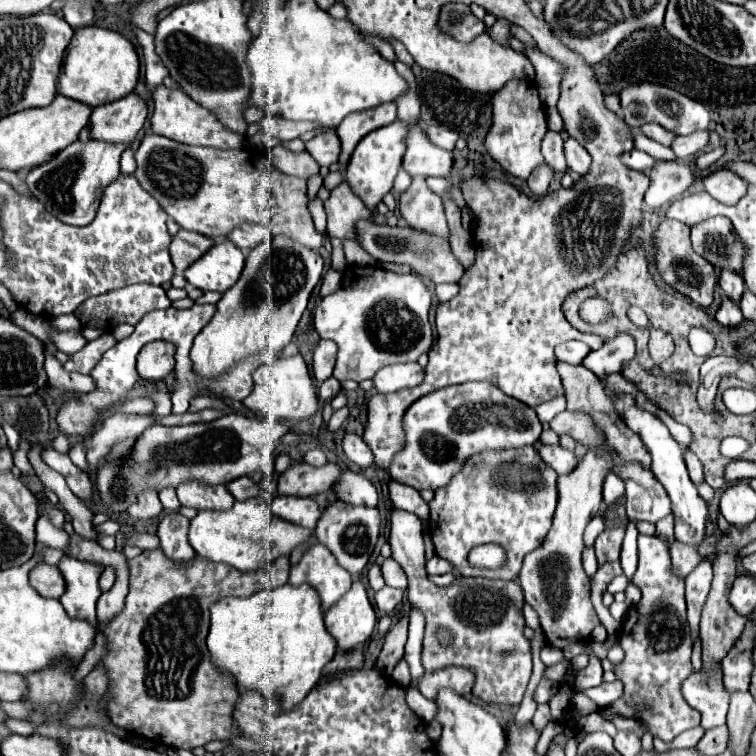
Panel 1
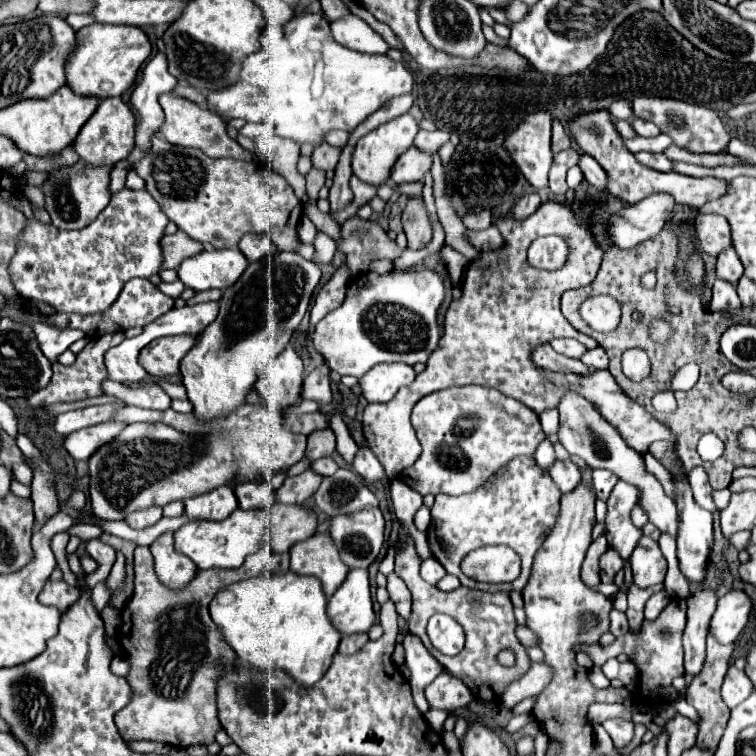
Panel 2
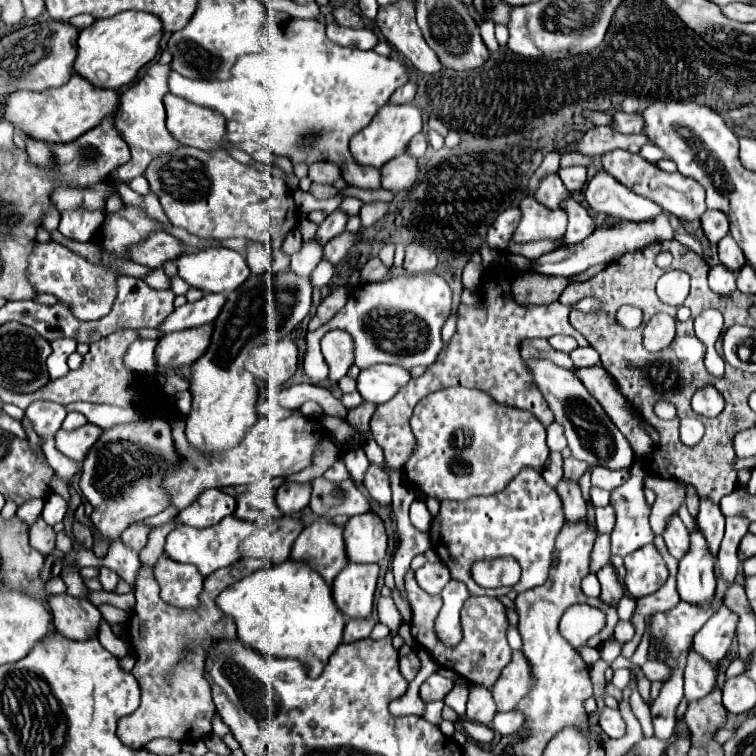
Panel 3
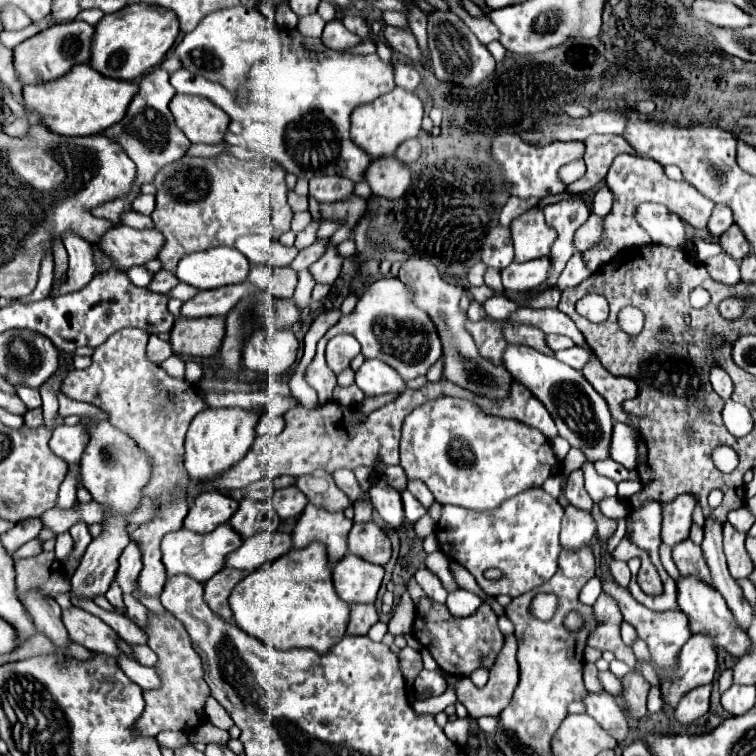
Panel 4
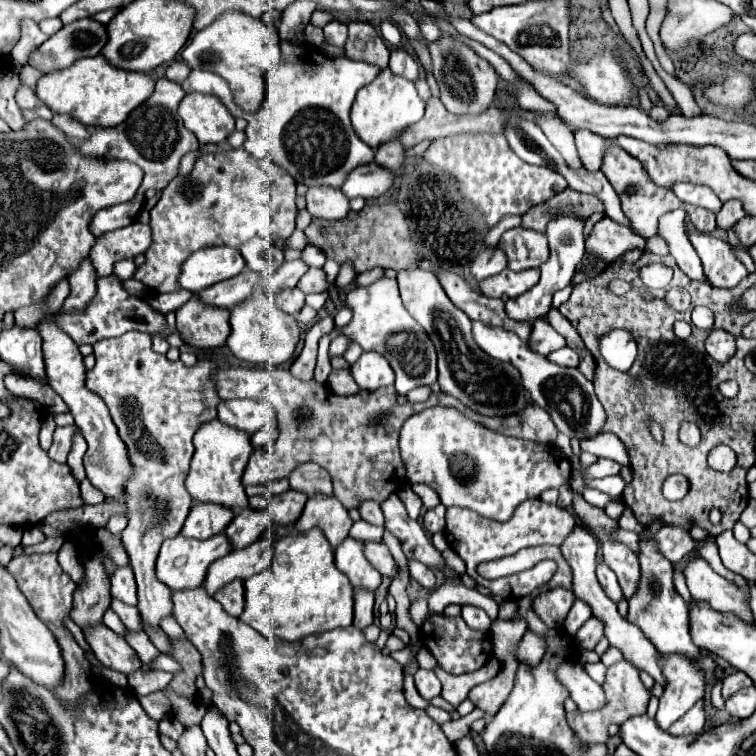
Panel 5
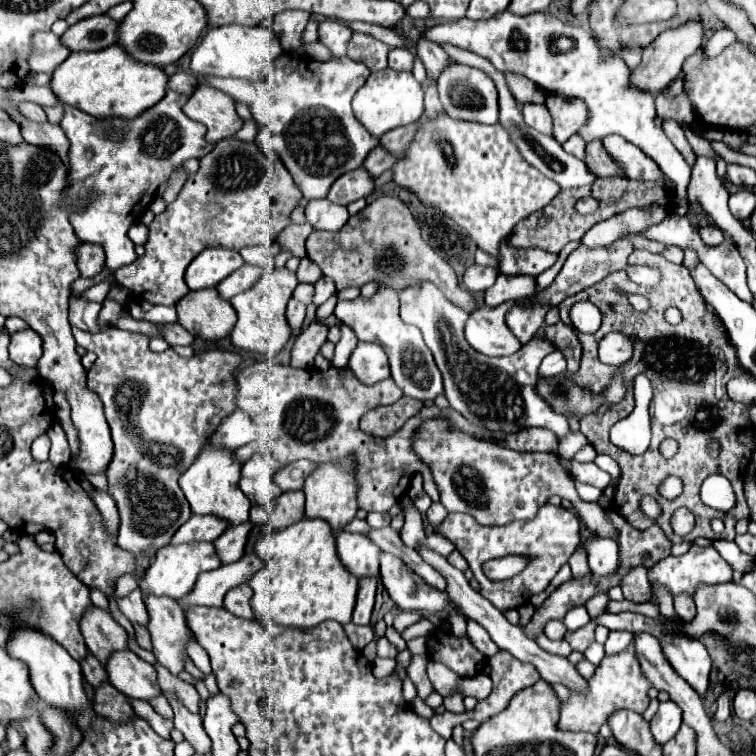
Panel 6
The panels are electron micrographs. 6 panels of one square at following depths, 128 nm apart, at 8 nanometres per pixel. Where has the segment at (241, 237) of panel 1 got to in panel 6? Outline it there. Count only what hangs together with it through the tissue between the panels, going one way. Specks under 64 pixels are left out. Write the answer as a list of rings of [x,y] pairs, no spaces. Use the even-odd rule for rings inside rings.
[[[290,298],[288,310],[286,310],[286,318],[288,318],[290,326],[292,326],[292,328],[300,328],[302,322],[304,322],[304,316],[306,316],[306,306],[300,304],[298,300]]]

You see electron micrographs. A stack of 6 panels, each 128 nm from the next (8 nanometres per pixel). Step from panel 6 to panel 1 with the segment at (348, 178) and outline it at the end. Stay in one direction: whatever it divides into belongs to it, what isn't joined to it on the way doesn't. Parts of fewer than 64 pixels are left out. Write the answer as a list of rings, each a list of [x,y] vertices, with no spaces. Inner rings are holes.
[[[410,124],[408,126],[408,136],[404,138],[406,144],[406,154],[402,160],[402,168],[410,174],[410,176],[448,176],[454,164],[454,154],[450,150],[444,150],[436,144],[432,144],[424,132],[424,124]]]

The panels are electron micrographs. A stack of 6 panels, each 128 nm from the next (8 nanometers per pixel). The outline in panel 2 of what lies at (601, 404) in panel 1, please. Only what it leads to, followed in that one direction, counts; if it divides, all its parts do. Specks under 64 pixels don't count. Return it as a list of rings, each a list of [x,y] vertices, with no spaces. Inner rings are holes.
[[[544,344],[544,346],[538,346],[532,354],[532,360],[540,366],[540,368],[548,368],[552,372],[562,372],[562,374],[578,374],[578,376],[588,376],[592,374],[592,370],[588,366],[584,366],[580,360],[574,360],[574,358],[568,358],[568,356],[562,356],[558,354],[550,344]]]

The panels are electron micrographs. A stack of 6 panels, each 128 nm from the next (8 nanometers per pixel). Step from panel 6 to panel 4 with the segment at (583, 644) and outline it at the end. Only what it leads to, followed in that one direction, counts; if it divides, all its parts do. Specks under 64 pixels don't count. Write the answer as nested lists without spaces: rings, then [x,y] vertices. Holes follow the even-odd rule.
[[[602,592],[594,604],[594,614],[598,628],[590,634],[588,646],[598,650],[610,650],[614,656],[630,666],[630,672],[636,672],[636,656],[632,656],[630,646],[624,646],[620,638],[620,608],[612,596]]]

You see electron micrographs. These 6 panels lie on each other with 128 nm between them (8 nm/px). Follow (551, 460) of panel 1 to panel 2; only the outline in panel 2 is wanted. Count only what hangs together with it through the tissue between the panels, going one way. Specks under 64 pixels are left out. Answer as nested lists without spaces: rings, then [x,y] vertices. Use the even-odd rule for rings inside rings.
[[[556,460],[552,466],[550,466],[550,476],[552,476],[552,480],[558,484],[558,488],[562,490],[562,492],[570,492],[582,478],[580,478],[580,470],[578,470],[578,466],[572,462],[572,460],[566,460],[566,462],[562,462],[562,460]]]

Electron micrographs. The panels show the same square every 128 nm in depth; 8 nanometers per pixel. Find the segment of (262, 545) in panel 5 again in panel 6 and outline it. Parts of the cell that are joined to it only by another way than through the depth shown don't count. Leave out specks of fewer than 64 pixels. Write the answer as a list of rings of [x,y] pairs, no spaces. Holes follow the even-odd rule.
[[[250,552],[250,554],[244,554],[238,562],[222,564],[216,572],[202,572],[198,576],[194,590],[178,604],[182,608],[188,608],[190,604],[220,608],[226,592],[238,584],[248,582],[254,576],[254,572],[260,568],[262,568],[262,560],[254,552]]]

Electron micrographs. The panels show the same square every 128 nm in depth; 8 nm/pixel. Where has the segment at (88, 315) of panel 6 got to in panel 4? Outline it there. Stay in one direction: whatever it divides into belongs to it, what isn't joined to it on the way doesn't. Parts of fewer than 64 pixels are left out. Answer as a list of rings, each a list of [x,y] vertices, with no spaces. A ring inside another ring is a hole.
[[[66,232],[62,238],[66,250],[68,250],[68,258],[70,258],[70,268],[68,268],[68,282],[59,288],[53,288],[51,291],[52,297],[76,292],[80,288],[84,288],[96,268],[94,268],[94,258],[92,258],[92,246],[88,240],[80,238],[76,232]]]

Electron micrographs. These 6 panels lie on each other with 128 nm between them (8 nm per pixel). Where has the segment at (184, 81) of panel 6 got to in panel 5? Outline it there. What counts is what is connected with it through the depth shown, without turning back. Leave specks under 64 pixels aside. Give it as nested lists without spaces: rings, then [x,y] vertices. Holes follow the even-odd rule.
[[[180,60],[172,62],[172,64],[166,68],[166,76],[168,76],[170,80],[176,80],[178,84],[180,84],[188,74],[190,74],[190,66],[188,66],[186,62],[180,62]]]

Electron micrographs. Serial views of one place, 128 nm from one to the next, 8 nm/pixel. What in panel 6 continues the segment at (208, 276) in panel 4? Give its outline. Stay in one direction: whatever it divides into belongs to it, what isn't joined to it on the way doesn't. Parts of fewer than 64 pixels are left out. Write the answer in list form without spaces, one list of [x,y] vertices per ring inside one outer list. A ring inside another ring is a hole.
[[[208,248],[200,252],[186,268],[186,284],[190,290],[202,290],[218,286],[220,280],[230,276],[244,264],[242,256],[230,248]]]

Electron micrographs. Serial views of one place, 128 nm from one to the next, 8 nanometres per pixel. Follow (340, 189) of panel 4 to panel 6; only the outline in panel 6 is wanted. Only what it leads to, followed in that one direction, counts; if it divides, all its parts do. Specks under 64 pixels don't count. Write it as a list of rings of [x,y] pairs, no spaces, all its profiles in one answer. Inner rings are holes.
[[[310,200],[306,206],[306,220],[316,230],[340,230],[348,220],[346,206],[326,200]]]

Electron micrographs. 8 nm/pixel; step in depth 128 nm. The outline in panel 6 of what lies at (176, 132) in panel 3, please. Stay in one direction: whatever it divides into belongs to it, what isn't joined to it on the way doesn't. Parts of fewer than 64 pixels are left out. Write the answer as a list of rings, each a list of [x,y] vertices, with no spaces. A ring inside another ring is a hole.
[[[204,84],[194,90],[182,110],[190,120],[206,126],[206,138],[210,144],[234,136],[244,124],[236,114],[234,100],[228,98],[228,94]]]

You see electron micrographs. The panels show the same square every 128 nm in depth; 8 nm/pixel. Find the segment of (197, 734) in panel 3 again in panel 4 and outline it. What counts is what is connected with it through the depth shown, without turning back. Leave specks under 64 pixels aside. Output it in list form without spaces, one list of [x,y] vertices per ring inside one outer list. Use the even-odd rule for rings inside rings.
[[[224,568],[212,580],[204,584],[204,600],[206,604],[222,618],[222,620],[232,620],[232,610],[228,606],[228,596],[232,588],[244,578],[244,572],[236,568]],[[170,612],[164,614],[148,614],[148,624],[142,628],[148,636],[148,646],[156,652],[156,672],[160,676],[160,688],[156,690],[144,690],[144,702],[146,708],[136,722],[136,734],[140,736],[156,736],[162,730],[182,730],[192,732],[198,726],[202,726],[204,720],[204,704],[210,696],[210,688],[204,682],[204,670],[202,660],[198,654],[194,654],[194,648],[190,644],[190,636],[184,630],[184,624],[180,620],[174,620]]]

